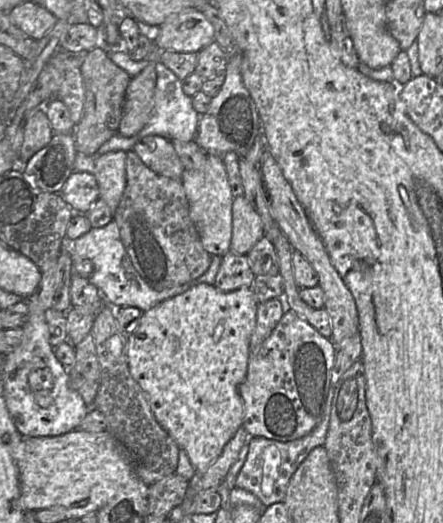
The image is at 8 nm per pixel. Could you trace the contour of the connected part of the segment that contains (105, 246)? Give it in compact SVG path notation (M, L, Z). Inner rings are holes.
M114 220L100 228L91 228L87 233L73 241L68 241L71 255L88 258L93 263L93 272L87 278L91 284L96 286L103 296L106 304L113 308L136 307L145 312L164 300L182 294L188 289L200 283L215 284L222 256L212 256L208 270L199 278L180 285L156 291L151 288L137 273L120 239L119 228Z

